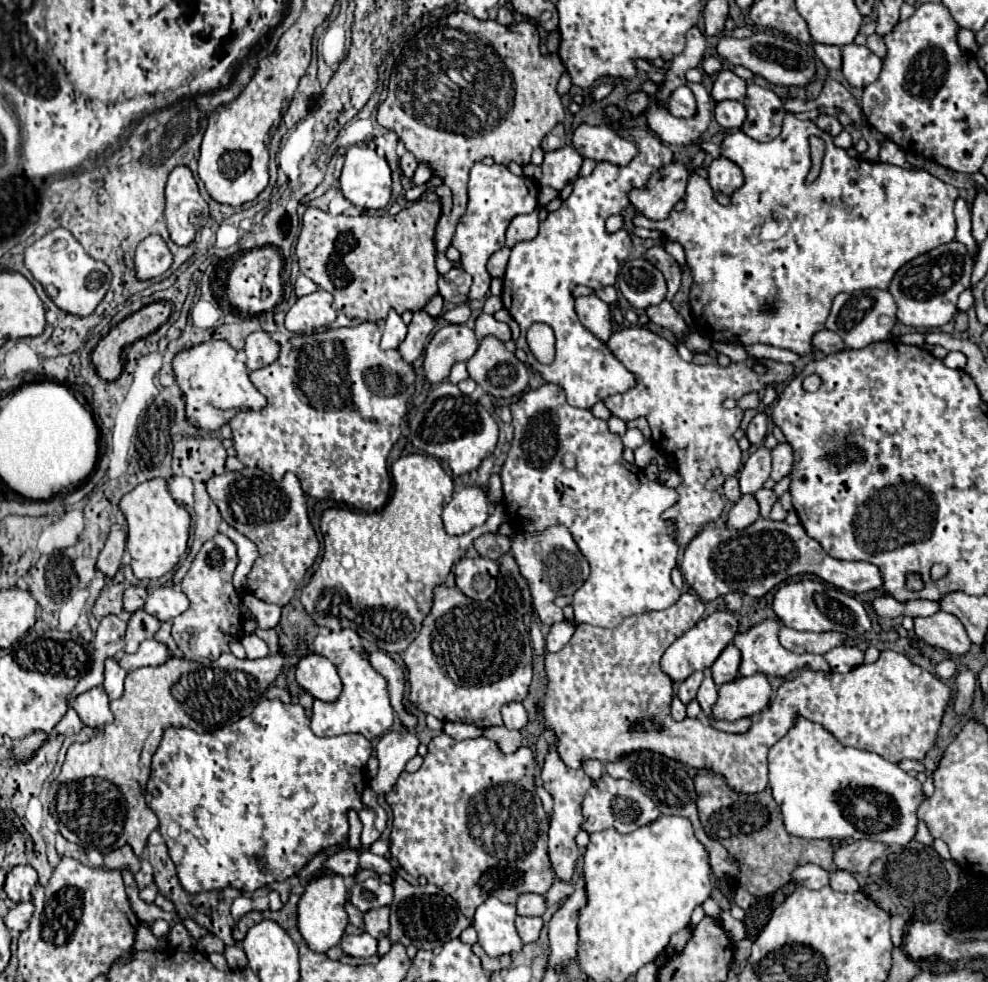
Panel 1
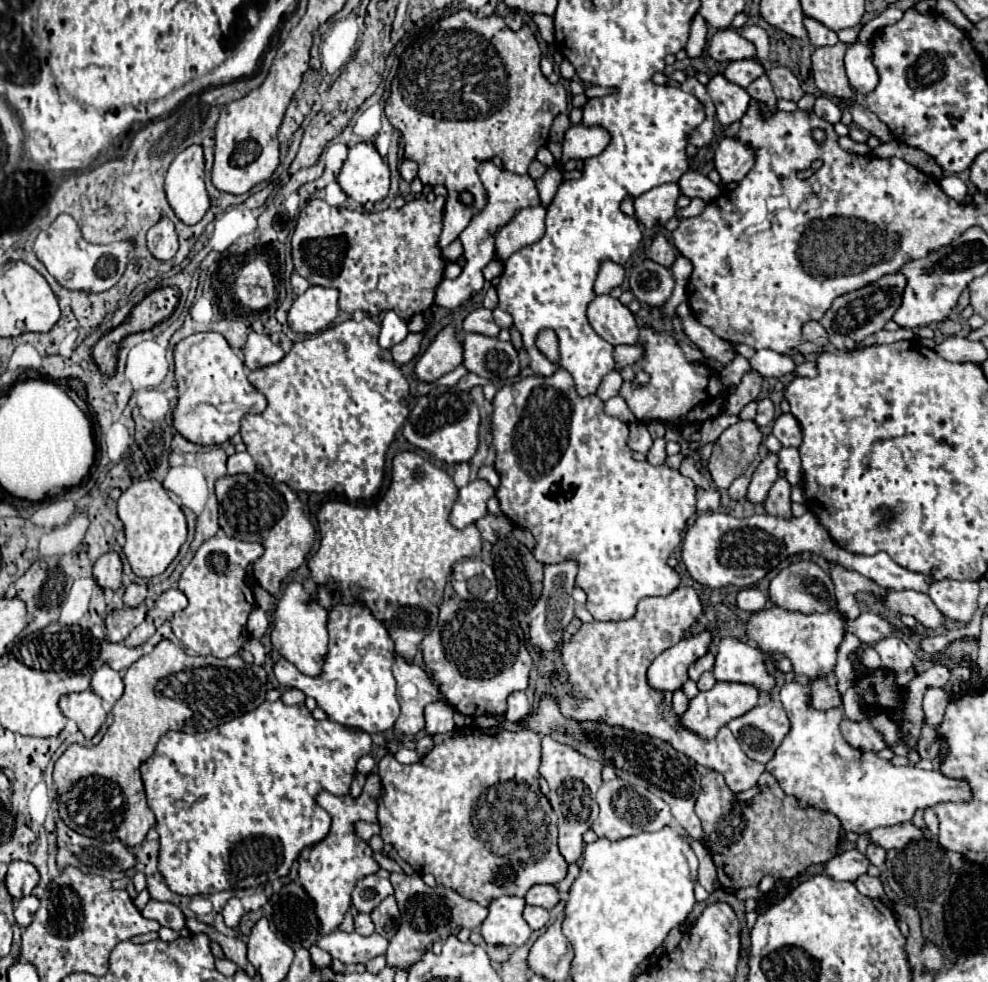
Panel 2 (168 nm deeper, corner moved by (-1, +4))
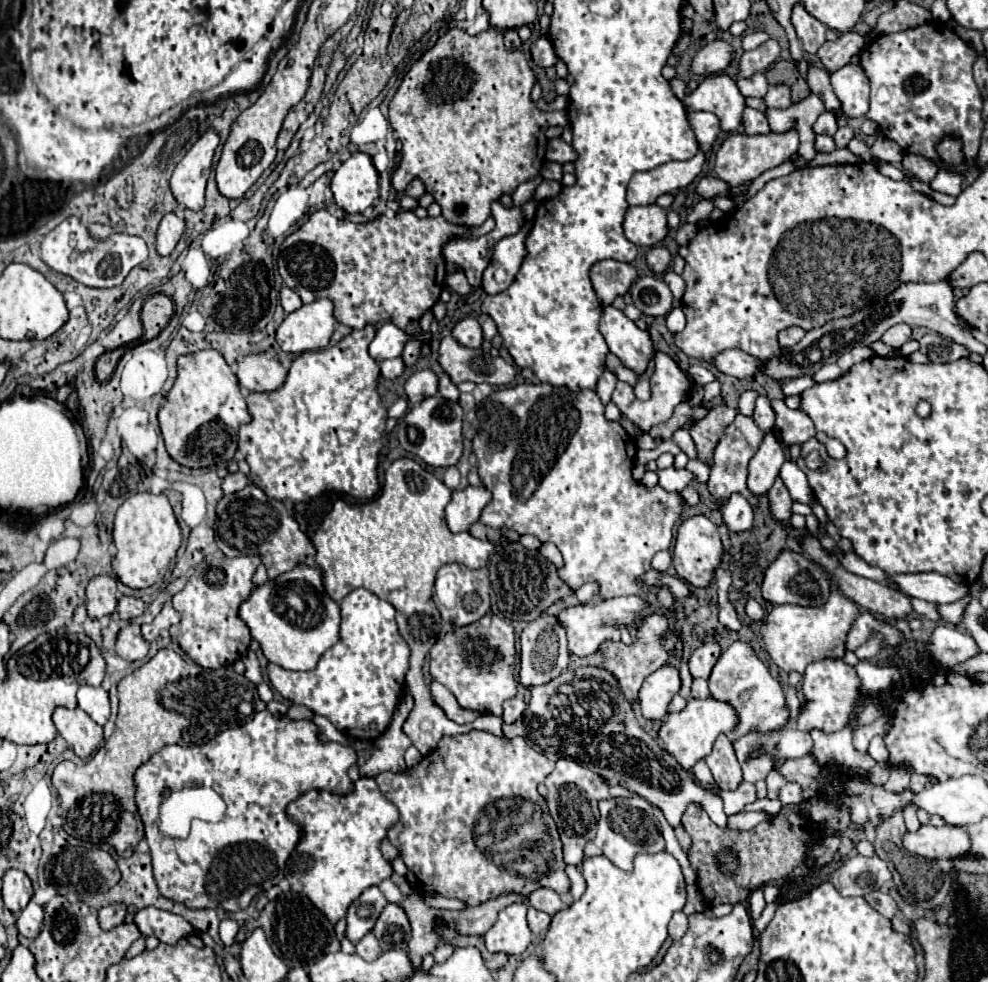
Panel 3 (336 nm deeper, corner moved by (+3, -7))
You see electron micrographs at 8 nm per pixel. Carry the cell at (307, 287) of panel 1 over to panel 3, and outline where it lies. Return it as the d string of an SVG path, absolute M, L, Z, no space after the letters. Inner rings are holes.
M284 286L280 290L280 302L282 302L282 308L284 308L286 314L290 314L290 312L294 312L294 310L298 310L302 306L300 296L294 290L290 290L288 286Z

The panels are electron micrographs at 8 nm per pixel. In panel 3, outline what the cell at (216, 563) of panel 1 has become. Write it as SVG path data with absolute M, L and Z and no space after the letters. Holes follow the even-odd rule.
M216 552L216 562L202 560L188 578L184 590L172 596L174 608L182 614L182 620L170 628L170 636L188 658L202 668L232 666L242 654L246 654L252 640L248 626L240 618L240 606L252 594L252 574L258 568L258 556L226 558Z

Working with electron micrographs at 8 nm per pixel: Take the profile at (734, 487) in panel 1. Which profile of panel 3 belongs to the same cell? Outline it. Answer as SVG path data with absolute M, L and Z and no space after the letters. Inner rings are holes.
M742 414L736 416L736 420L726 428L726 432L722 434L716 450L714 450L714 458L712 458L712 466L710 466L710 478L708 478L708 492L718 500L728 500L730 494L738 492L742 496L746 496L752 506L756 506L758 498L750 494L750 490L746 488L746 478L748 478L748 462L752 460L752 456L756 454L760 442L762 442L764 434L758 430L758 426L754 424L752 418L746 418Z

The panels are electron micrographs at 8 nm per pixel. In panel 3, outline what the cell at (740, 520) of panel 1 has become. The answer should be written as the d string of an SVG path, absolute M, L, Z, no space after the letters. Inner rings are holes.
M774 432L766 434L748 466L748 490L754 496L764 496L774 484L774 480L778 478L784 460L786 458L784 458L782 442L774 438Z

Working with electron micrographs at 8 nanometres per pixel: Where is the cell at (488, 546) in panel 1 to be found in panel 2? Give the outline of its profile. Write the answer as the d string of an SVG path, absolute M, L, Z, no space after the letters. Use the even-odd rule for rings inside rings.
M488 513L486 517L478 519L476 527L480 529L480 533L482 533L482 537L484 537L486 541L496 543L496 539L498 539L500 535L506 535L506 533L510 531L510 521L508 521L506 517L494 517L494 515Z

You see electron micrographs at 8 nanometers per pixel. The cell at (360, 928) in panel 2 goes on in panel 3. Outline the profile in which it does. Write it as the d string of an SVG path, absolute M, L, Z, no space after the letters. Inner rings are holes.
M372 932L366 934L366 936L356 944L356 954L362 956L362 958L366 958L366 960L370 960L370 958L378 958L378 954L380 954L380 946L378 946L378 942L376 942L376 938L374 938Z

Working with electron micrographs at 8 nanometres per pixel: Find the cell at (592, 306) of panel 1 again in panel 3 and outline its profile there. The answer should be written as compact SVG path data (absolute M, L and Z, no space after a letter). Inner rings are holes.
M606 306L598 324L612 354L616 354L622 364L636 374L642 374L648 366L648 358L654 352L650 334L640 330L632 320L628 320L614 306Z

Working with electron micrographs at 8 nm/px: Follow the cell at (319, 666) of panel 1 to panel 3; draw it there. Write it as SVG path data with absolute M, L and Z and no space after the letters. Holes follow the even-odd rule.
M304 564L252 590L246 606L242 606L242 620L250 626L252 638L260 642L268 662L286 670L312 670L320 656L338 640L340 610L322 590L322 572Z

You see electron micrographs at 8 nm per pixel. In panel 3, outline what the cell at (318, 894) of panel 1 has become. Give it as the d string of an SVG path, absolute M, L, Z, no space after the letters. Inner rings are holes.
M360 778L346 796L310 790L290 802L288 816L302 824L304 834L286 862L286 880L292 890L308 896L332 924L346 916L348 906L366 888L390 878L392 866L382 858L380 842L398 820L398 808L380 792L374 778ZM370 786L376 786L376 790Z

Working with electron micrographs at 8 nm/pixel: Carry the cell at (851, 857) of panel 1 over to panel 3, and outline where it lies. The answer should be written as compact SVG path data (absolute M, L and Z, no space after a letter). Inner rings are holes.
M932 824L920 826L916 832L906 832L902 838L902 846L918 856L924 858L938 858L938 860L954 860L964 856L970 848L970 838L966 832L956 826L942 826L936 828Z

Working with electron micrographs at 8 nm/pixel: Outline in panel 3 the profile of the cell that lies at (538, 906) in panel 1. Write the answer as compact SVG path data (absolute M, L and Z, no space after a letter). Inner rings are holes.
M540 888L540 890L532 892L528 896L528 904L532 908L540 910L540 912L550 914L550 916L554 916L558 910L566 908L566 902L562 902L562 898L554 890L550 890L550 888Z

